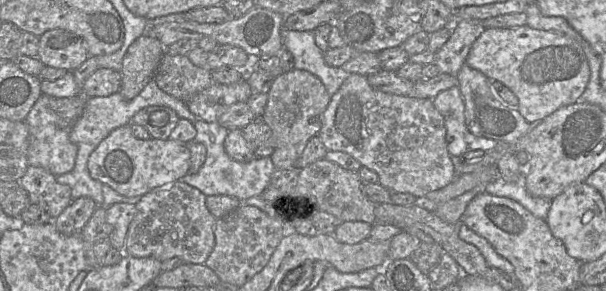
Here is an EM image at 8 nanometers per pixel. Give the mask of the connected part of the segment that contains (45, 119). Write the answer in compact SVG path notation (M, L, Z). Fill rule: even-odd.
M42 94L25 119L29 130L27 160L29 166L41 167L54 176L60 176L73 170L78 147L69 138L70 130L75 122L65 121L49 109L48 104L51 98Z

